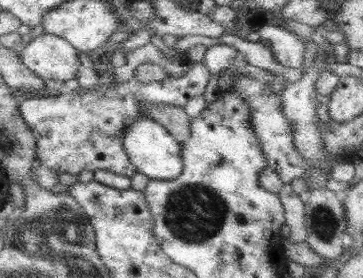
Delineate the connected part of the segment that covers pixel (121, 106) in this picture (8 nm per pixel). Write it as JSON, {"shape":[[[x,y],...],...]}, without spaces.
{"shape":[[[190,62],[183,78],[168,76],[160,82],[145,84],[137,78],[117,86],[65,91],[58,96],[26,96],[20,100],[21,113],[37,136],[37,159],[60,173],[77,175],[84,170],[110,170],[132,177],[139,171],[125,148],[124,130],[140,116],[147,116],[146,104],[170,104],[184,108],[188,100],[204,96],[212,80],[212,71],[205,63]]]}

